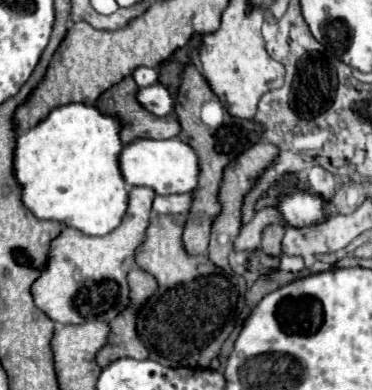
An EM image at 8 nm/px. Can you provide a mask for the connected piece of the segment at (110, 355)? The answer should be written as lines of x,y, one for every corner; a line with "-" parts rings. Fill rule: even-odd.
125,311
121,313
113,323
111,323
111,333
107,345
97,353
97,363
101,367
111,365
117,361
117,357
133,357
133,359
147,359
149,349
137,335
135,327
135,311

